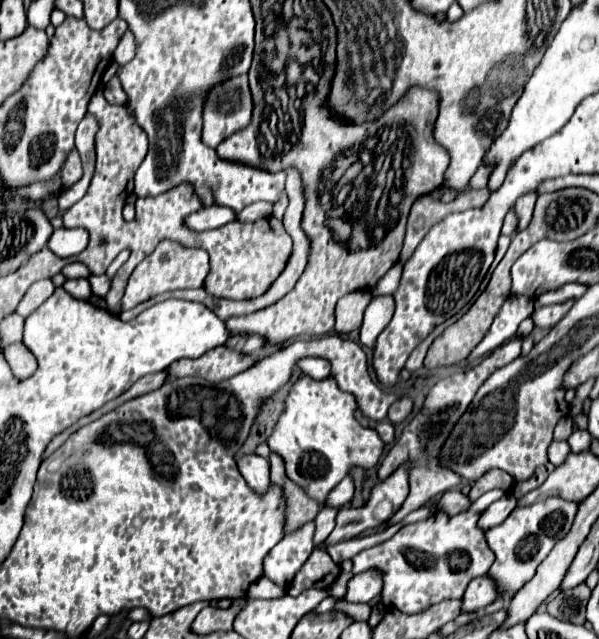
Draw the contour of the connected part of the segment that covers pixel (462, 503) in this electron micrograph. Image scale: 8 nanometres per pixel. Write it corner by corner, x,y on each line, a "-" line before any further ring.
450,490
450,492
444,492
442,498
438,500
438,510
446,512
446,514
460,514
464,510
468,510
472,506
472,500
462,494
460,490

